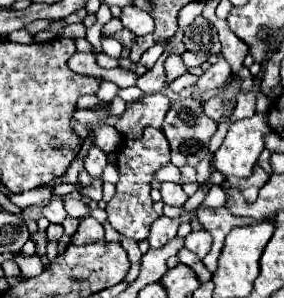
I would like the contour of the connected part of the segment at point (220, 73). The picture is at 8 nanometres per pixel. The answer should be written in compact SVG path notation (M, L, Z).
M220 59L216 65L210 65L198 77L198 81L194 83L192 89L194 89L194 93L212 93L212 91L218 91L228 81L230 73L232 73L230 65L224 59Z

